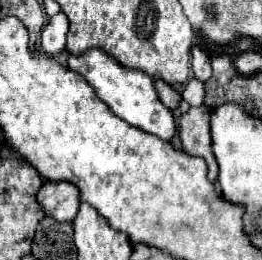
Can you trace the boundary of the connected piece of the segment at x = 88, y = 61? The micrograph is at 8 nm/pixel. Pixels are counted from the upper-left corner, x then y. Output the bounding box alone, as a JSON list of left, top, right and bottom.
[68,49,176,141]

